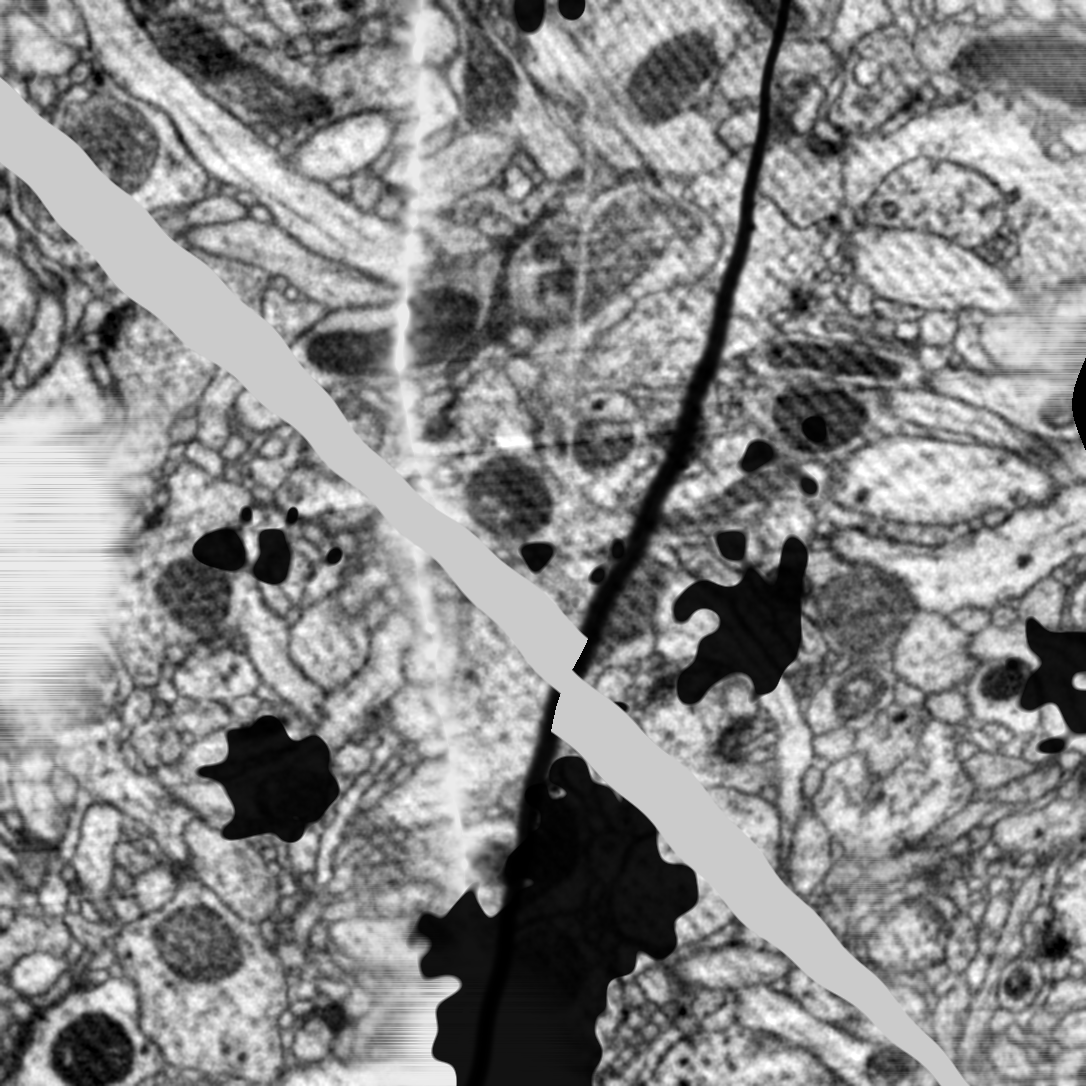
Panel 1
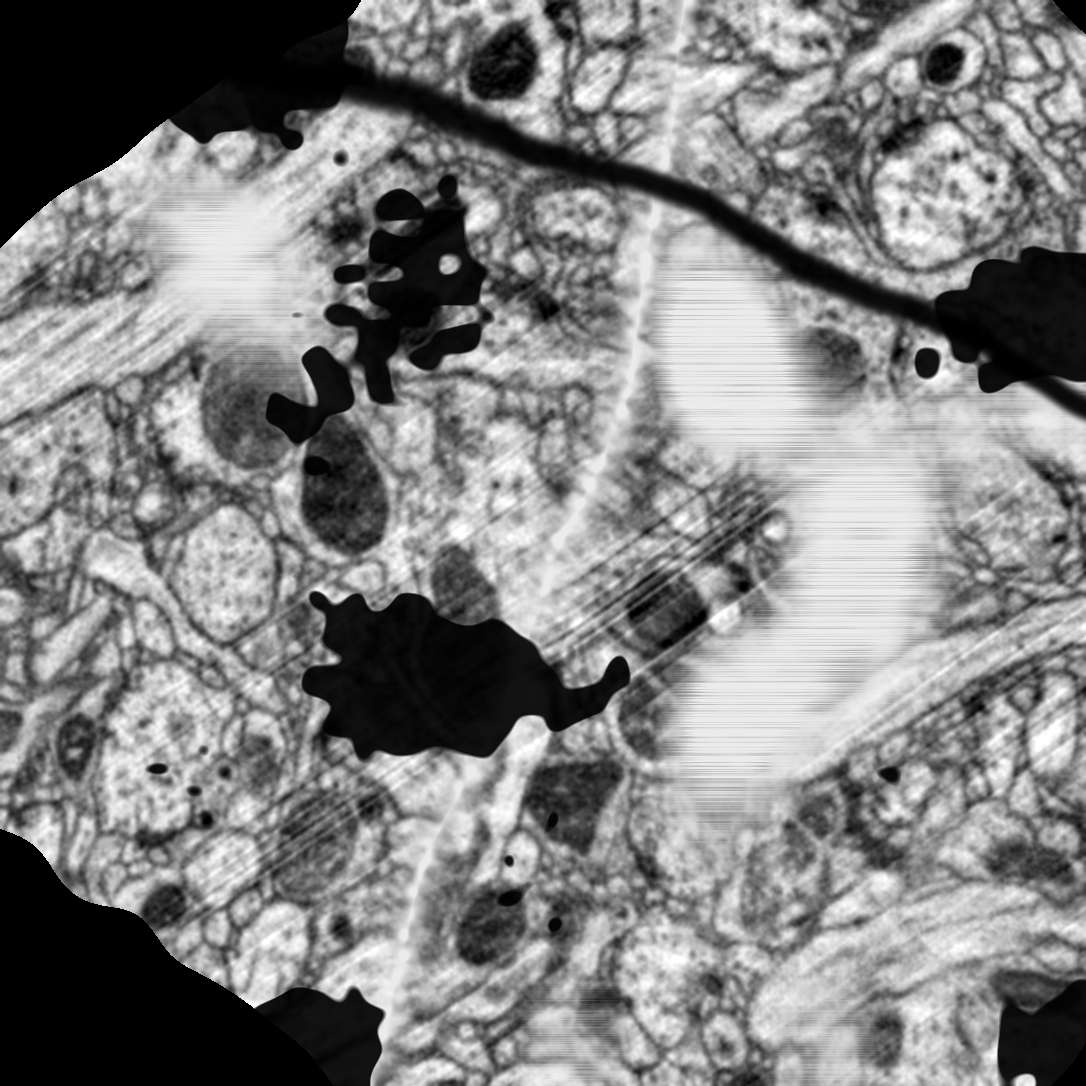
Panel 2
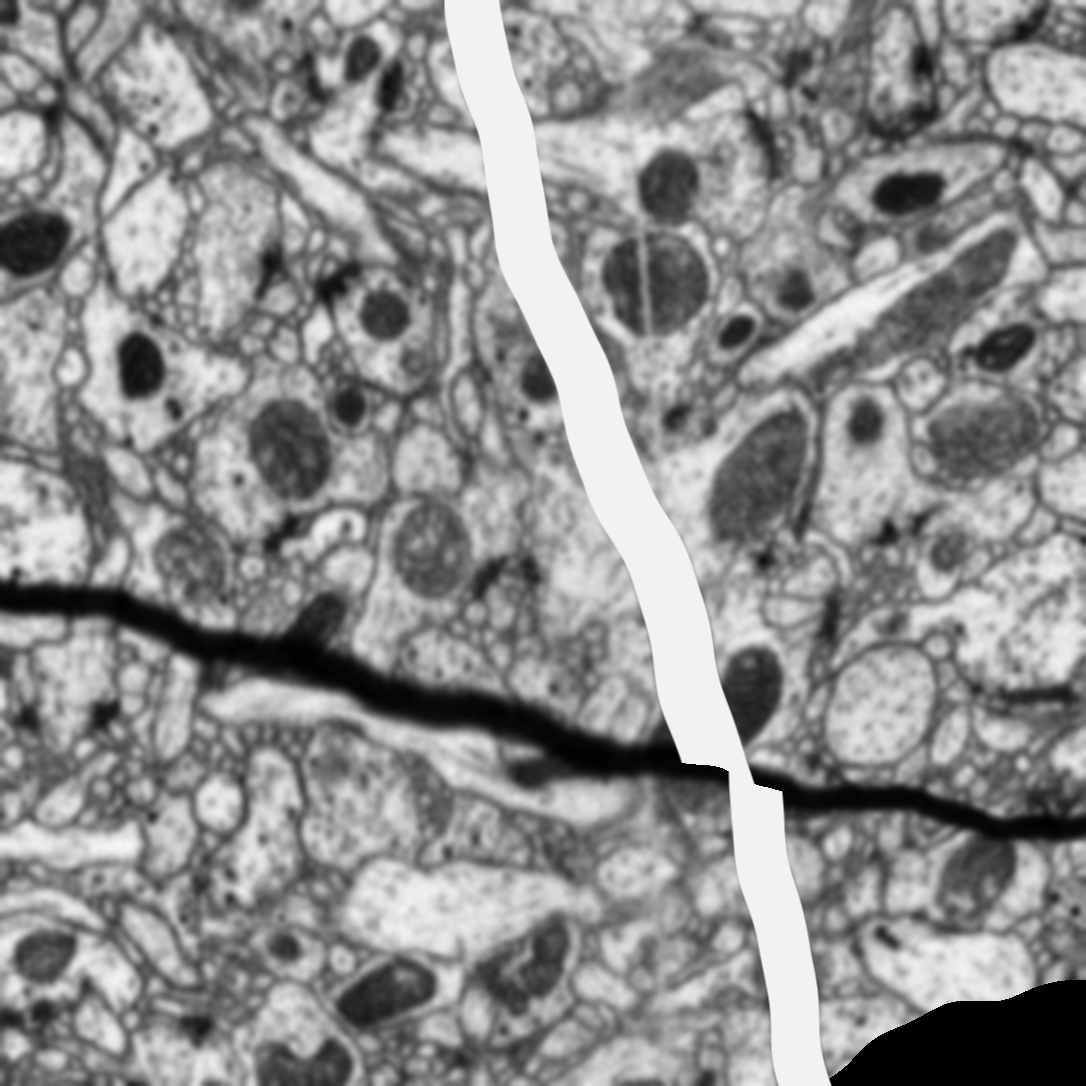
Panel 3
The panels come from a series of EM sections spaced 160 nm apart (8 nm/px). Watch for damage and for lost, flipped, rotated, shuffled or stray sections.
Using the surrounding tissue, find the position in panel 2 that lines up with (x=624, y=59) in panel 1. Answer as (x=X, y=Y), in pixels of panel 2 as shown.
(x=919, y=986)

